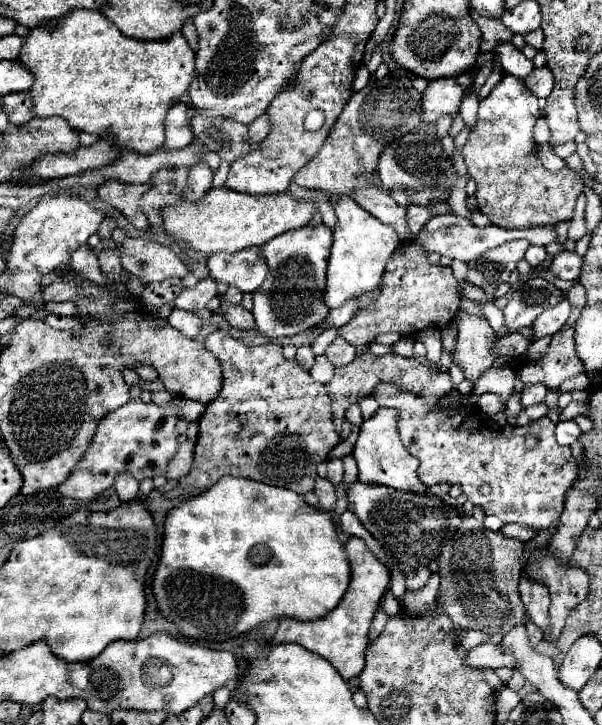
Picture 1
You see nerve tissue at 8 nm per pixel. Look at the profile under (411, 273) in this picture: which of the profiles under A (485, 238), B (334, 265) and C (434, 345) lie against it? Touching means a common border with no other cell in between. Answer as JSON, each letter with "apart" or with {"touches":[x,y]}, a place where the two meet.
{"A":{"touches":[419,246]},"B":{"touches":[387,263]},"C":{"touches":[426,328]}}

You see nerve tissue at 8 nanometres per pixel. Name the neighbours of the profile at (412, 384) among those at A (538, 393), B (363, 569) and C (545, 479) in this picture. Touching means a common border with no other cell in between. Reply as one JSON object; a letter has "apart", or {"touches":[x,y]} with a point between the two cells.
{"A":"apart","B":"apart","C":{"touches":[404,391]}}

